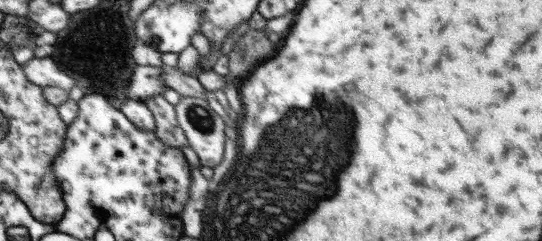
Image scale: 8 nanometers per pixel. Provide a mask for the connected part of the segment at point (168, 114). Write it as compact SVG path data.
M161 94L142 101L148 105L155 116L155 131L158 134L158 140L162 140L162 142L175 148L186 146L184 130L180 128L174 104L170 104Z

